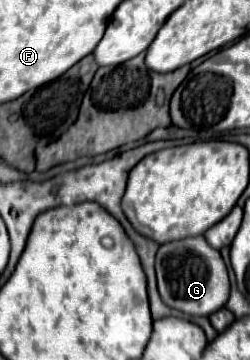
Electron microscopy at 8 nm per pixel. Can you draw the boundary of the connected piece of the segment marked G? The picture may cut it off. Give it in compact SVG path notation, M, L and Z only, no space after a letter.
M202 236L160 246L156 254L158 292L162 302L190 316L210 316L228 302L230 280L218 250L210 248Z

